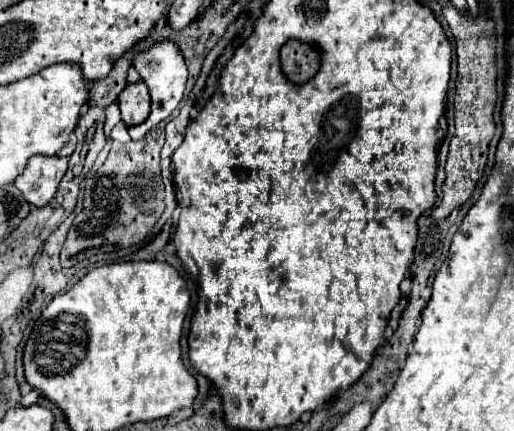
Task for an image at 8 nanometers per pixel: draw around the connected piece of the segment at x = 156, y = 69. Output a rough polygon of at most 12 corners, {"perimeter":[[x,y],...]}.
{"perimeter":[[170,41],[136,55],[152,111],[128,127],[142,139],[184,97],[188,69]]}

